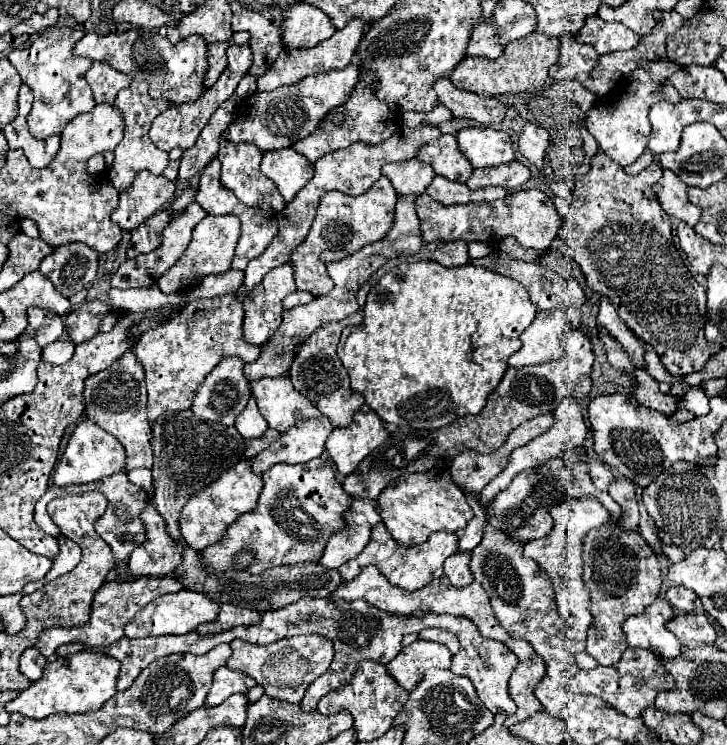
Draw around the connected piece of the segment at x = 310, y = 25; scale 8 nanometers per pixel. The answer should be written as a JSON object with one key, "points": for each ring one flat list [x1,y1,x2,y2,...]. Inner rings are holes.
{"points":[[299,2,285,12,281,36,289,48,313,48,319,42,331,38,333,32,335,26,331,26,331,18,327,18,323,10,307,2]]}

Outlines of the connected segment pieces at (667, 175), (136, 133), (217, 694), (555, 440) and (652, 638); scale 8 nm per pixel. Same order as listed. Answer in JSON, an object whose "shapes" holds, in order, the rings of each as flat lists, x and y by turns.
{"shapes":[[[663,170,663,178,653,186,659,206,673,218,695,226,701,216,701,208,691,204,687,198,687,184,679,182,679,178,671,170]],[[131,82,129,88,125,88,117,94,115,108,121,112,121,118,123,118,123,124,125,124,125,134,123,134,123,140,119,142,119,146,115,148,113,166,107,168,107,180,115,190,123,192,123,190,131,188,137,172,147,170,147,172,157,176,157,174,163,174,165,166,169,164,169,154,165,150,159,150,147,134,151,122,157,118,157,114,161,114,163,110,169,108,169,102,163,100,163,98,151,98,147,82]],[[223,666,223,668,215,670,215,674,213,674,213,686,207,694,205,706,217,706,223,700,227,700,231,694,247,694,255,684,257,682,251,676]],[[565,398,565,400,559,404,559,408,555,410,555,424,553,424,545,434,537,436,533,442,525,444,523,448,513,450,507,468,481,490,479,502,483,502,483,508,489,504,489,498,493,498,497,492,501,492,501,490,511,482,511,478,513,478,515,474,519,474,519,472,523,472,523,470,529,470,529,468,537,468,539,464,545,464,549,458,553,458,553,456,557,456,557,454,561,454,561,452,565,452,565,450,571,450,571,448,581,446,581,444,585,442,585,434,587,434,585,418,583,418,583,414,581,414,579,404,577,404,573,398]],[[657,598,651,606,645,608,643,614,627,618,623,624,625,638,629,648,643,648,655,652,659,664,665,664,669,658,675,658,681,652,681,644,667,630,667,622,675,616,671,604,667,600]]]}

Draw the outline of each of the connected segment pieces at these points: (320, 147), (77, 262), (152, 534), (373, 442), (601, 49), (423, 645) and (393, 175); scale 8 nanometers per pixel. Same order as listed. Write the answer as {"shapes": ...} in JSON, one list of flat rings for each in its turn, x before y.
{"shapes":[[[365,70,363,76,361,76,361,82,357,82,351,98,337,106,335,112,337,114,343,114,343,122,341,124,335,124,333,120,325,120,321,124,319,130,315,130,313,134,309,134,307,138,299,140,293,148,297,152,301,152,309,162,315,162,317,158,321,158,323,154,327,152,335,152,335,150,343,150,347,148,349,144,357,142,357,140,363,140,363,142,369,142,369,144,379,144,383,140,387,140,393,132,399,130,399,120,395,120,393,112,389,112,387,104,383,104,377,96,375,96,375,88,377,88,379,80,377,80,377,74,373,70]],[[67,244,55,248,51,256,45,256,41,274,51,280,55,290,65,298,83,290,85,284,97,274,97,254,85,244]],[[149,504,141,512,141,520,147,526,147,542,133,550,131,572,133,576,167,576,181,564,181,554,165,532,165,522,159,512]],[[357,412,347,428,333,428,327,438,327,452,337,470,347,476,363,462,363,458,367,458,367,454,381,446,385,438,387,432,377,414]],[[599,16,587,18,585,26,577,34,577,40,583,44,591,44,599,54,609,54,615,50,631,50,639,44,639,36,631,28,619,22,615,24,603,22]],[[417,640,387,664,387,672,407,692,415,690,429,668,451,668,451,652,439,642]],[[413,158,383,166,383,176,391,180,397,194,421,194,431,184,435,172,429,164]]]}

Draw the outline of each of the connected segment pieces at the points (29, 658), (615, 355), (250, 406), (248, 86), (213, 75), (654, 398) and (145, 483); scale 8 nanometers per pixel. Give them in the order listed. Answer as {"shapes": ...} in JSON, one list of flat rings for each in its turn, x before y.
{"shapes":[[[33,646,33,648,27,648,23,654,21,654,21,672,29,678,29,680,39,680,43,676,43,670,45,670,45,664,47,664,47,658,43,654,39,654,39,650]],[[597,326,599,328,599,338,603,340,603,344,605,344,605,348,607,348,607,358,609,358,609,362,617,368,617,370,627,370,627,372,631,372,633,368,631,368,631,362,629,362,629,358,627,358,627,354,623,352,623,348,619,346,619,342,615,342,601,326]],[[249,398,245,410,237,416,235,420,235,428,239,430,239,434,243,438,261,438,267,430,267,422,265,418,259,414,255,398]],[[245,76,241,82,239,82,239,86,237,86,237,96,239,98,245,98,245,96,249,96,249,94,253,94,255,90,257,90,257,80,253,80,255,76]],[[231,40,227,42,211,42,209,44,209,74,207,74,207,86,215,84,219,74,225,70,227,66,227,46,231,46]],[[635,370,635,376,637,376,635,396,643,406,659,410,659,412,665,412,665,414,671,414,671,412,677,410,677,404,675,404,677,396,661,394,659,384,645,370]],[[139,468,131,470,129,474,129,480,141,488,145,488,149,494,151,494,151,484,152,484,152,472,150,469]]]}

